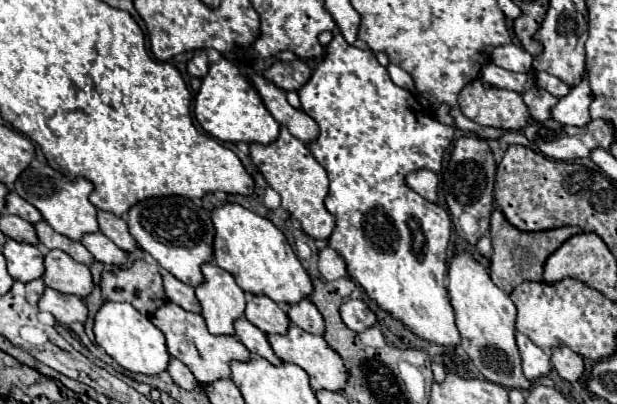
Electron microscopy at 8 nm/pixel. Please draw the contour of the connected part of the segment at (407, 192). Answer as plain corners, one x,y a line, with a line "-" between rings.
341,33
325,47
325,59
317,65
311,79
299,89
301,107
319,123
319,139
309,147
313,157
329,175
329,195
325,207
337,219
337,227
329,237
329,245
347,261
347,271
371,299
393,317
403,321
413,333
441,345
457,345
459,333
453,309
445,289
447,277
447,245
451,237
451,217
445,209
415,193
405,177
427,169
441,171
445,149
455,137
451,125
429,117
417,97
397,87
387,69
379,65
371,51
349,45

